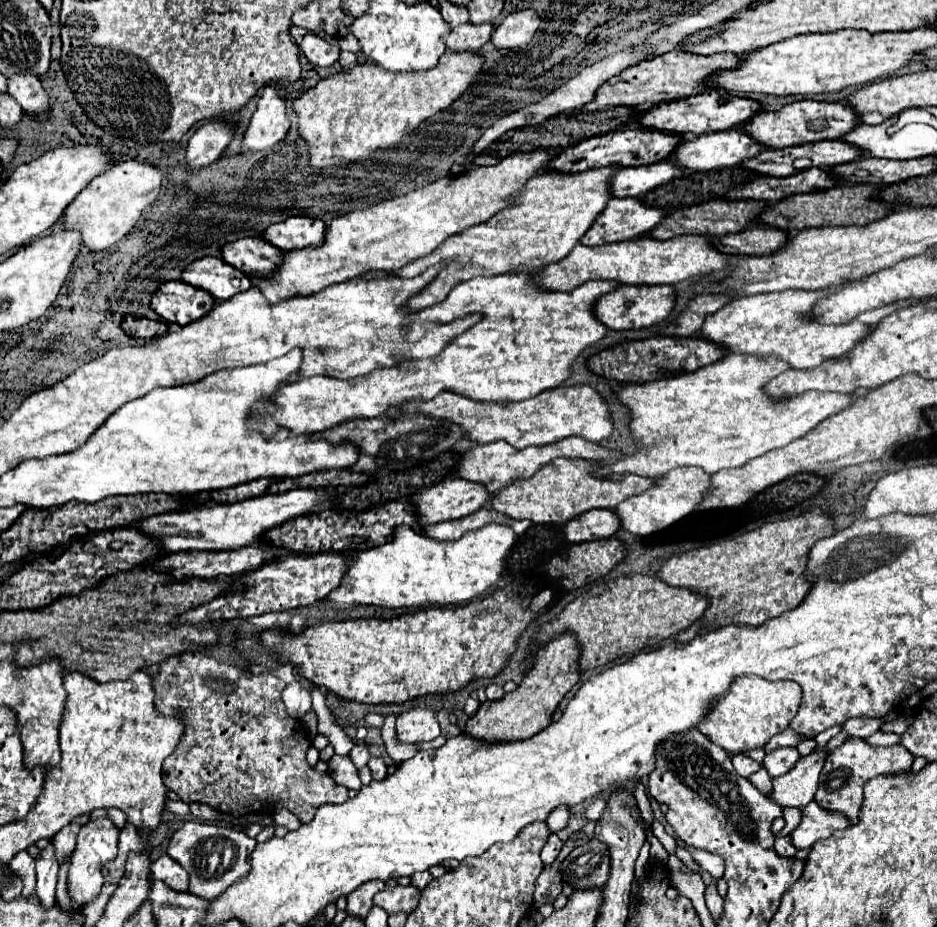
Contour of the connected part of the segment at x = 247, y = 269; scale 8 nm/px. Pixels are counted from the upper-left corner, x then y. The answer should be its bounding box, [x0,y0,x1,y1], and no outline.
[221,238,283,274]

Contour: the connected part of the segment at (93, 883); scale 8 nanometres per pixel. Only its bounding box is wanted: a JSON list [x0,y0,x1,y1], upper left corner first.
[67,816,119,906]

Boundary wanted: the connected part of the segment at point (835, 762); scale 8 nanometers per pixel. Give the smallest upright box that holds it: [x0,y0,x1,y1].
[815,738,913,822]

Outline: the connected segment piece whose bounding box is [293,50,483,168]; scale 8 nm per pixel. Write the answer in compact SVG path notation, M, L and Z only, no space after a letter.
M445 50L439 64L431 70L389 72L365 62L321 78L293 102L299 118L299 134L309 144L309 164L315 168L347 164L399 144L405 134L413 132L431 114L447 110L461 98L469 86L477 82L481 70L481 54Z

